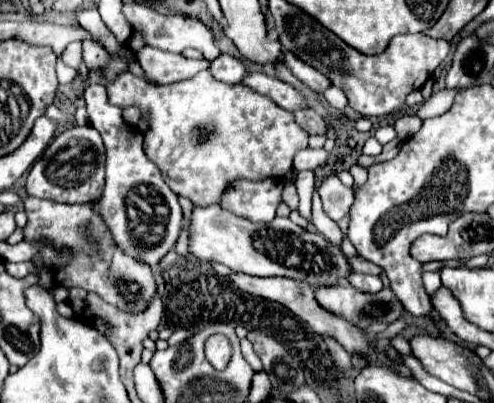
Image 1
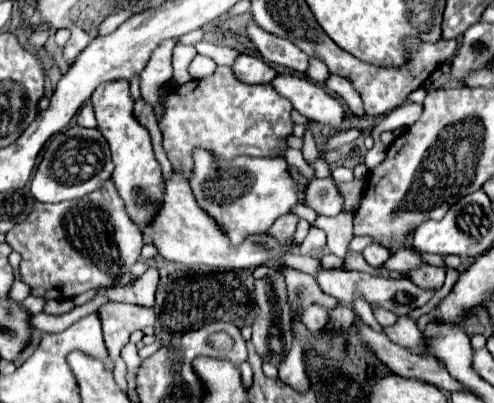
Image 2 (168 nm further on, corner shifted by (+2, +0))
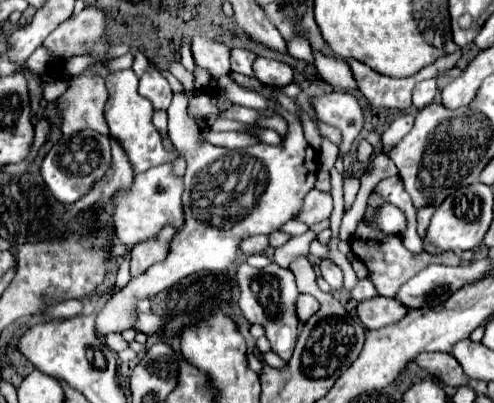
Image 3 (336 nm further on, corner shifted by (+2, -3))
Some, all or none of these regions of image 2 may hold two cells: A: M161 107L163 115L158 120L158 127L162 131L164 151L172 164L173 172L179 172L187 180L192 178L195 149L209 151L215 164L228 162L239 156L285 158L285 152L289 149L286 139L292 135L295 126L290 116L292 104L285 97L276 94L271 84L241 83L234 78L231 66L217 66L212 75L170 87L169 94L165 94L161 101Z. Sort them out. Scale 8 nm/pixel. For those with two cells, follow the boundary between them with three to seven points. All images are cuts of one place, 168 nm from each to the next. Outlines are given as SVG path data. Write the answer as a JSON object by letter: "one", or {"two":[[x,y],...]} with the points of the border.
{"A":"one"}

